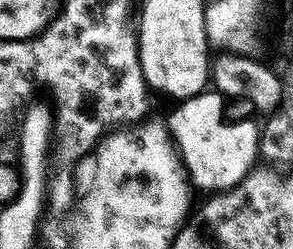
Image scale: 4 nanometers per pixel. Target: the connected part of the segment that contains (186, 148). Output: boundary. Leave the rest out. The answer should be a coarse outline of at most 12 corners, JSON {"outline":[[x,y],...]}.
{"outline":[[217,95],[181,101],[167,132],[193,187],[223,192],[257,165],[261,127]]}

